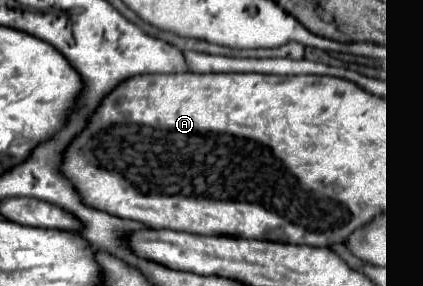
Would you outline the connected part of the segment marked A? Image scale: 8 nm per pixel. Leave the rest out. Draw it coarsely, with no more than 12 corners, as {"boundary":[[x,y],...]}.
{"boundary":[[134,76],[68,146],[84,204],[332,246],[384,212],[344,78]]}

